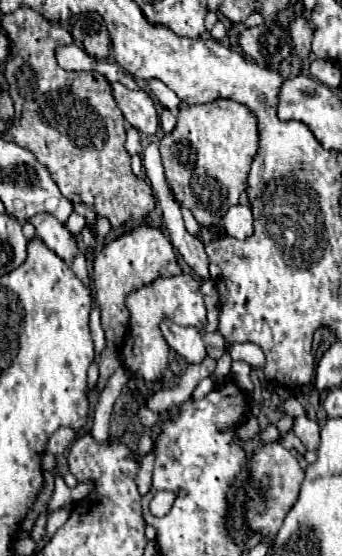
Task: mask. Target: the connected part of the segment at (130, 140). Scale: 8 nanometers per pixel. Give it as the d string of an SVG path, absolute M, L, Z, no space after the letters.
M129 127L127 129L127 143L125 143L127 151L133 155L133 153L141 153L143 147L141 147L141 141L139 141L139 131L135 127Z

